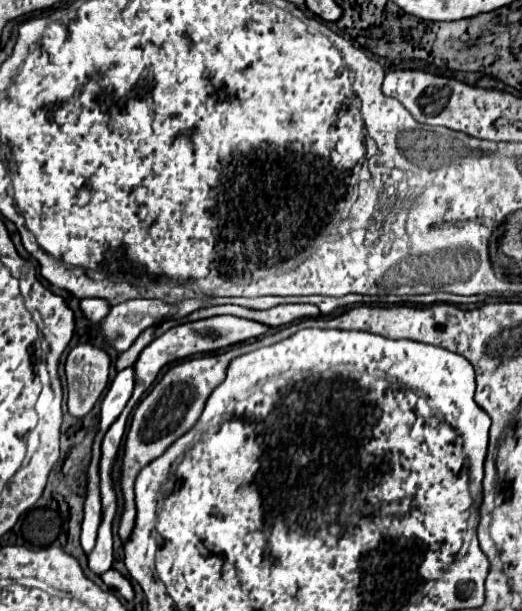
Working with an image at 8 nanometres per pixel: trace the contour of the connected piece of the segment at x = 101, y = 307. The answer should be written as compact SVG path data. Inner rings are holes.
M100 297L82 299L82 301L80 301L80 307L82 307L84 315L86 315L90 321L94 321L94 323L102 321L102 319L110 313L110 303L108 303L106 299L100 299Z

